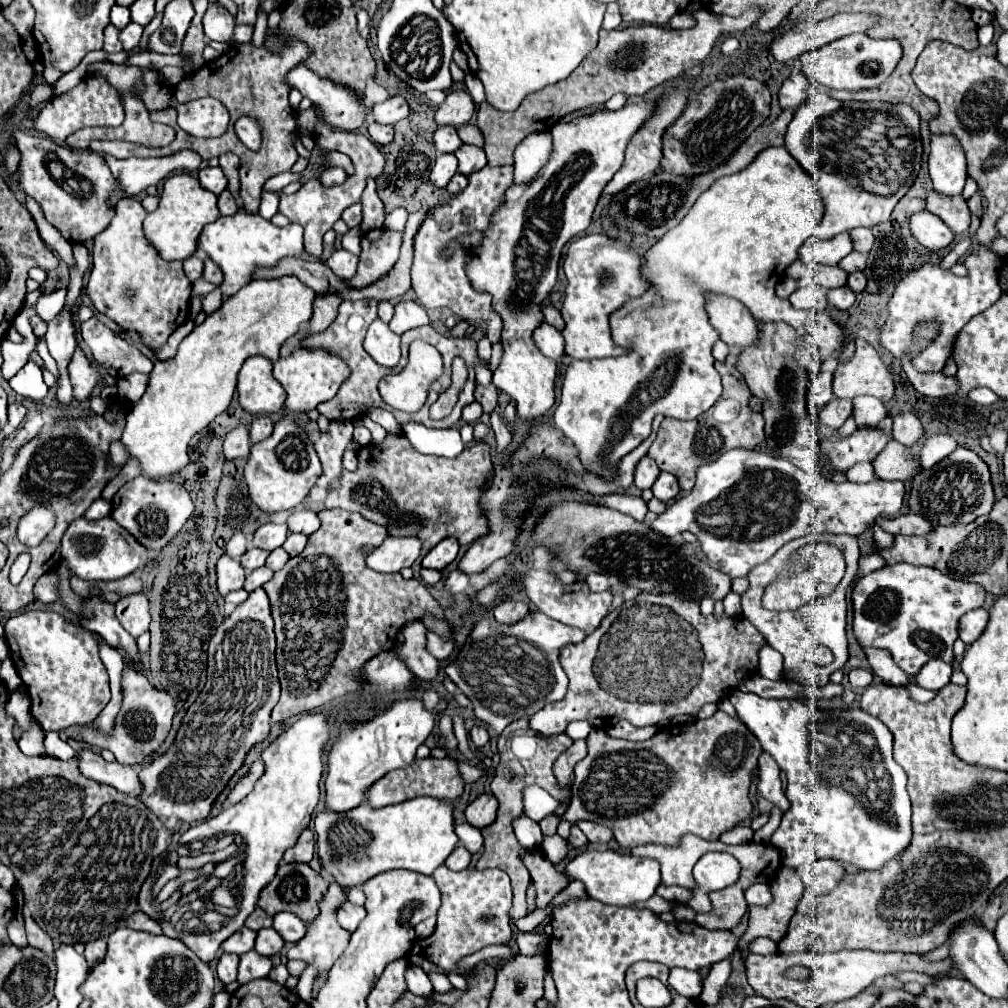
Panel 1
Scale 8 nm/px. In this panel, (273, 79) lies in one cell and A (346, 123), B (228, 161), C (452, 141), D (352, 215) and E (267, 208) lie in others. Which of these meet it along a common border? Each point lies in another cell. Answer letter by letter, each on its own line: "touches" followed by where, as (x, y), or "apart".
A: touches (286, 73)
B: touches (238, 170)
C: apart
D: apart
E: touches (260, 201)

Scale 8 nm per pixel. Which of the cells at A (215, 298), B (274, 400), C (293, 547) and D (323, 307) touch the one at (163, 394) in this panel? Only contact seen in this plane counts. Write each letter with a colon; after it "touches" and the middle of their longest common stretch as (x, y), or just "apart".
A: touches (216, 309)
B: touches (245, 360)
C: apart
D: touches (312, 313)

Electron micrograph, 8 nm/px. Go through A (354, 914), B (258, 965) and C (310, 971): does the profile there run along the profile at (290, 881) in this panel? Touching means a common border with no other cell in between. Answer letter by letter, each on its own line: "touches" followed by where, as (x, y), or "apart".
A: apart
B: apart
C: touches (318, 903)

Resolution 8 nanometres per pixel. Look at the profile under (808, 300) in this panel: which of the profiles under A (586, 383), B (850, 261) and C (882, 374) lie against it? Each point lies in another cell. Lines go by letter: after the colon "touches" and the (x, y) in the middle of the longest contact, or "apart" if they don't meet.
A: touches (797, 308)
B: apart
C: apart

